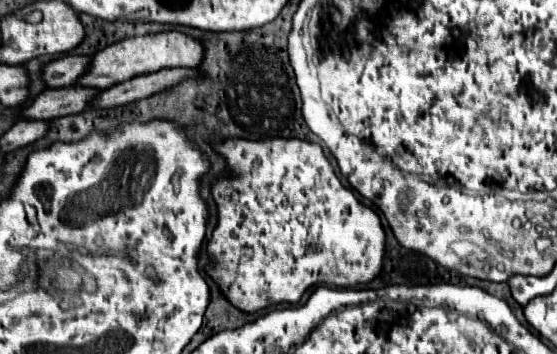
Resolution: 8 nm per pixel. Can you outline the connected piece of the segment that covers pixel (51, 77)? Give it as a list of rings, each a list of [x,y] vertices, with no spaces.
[[[63,56],[41,68],[41,80],[47,88],[73,86],[85,72],[89,56]]]

